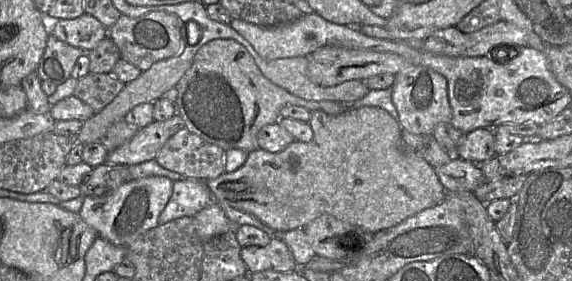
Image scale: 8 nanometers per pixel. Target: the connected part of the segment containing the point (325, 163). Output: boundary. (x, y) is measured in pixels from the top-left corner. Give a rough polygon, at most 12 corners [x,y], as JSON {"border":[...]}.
{"border":[[384,109],[315,110],[310,141],[206,180],[282,233],[365,233],[445,198]]}

